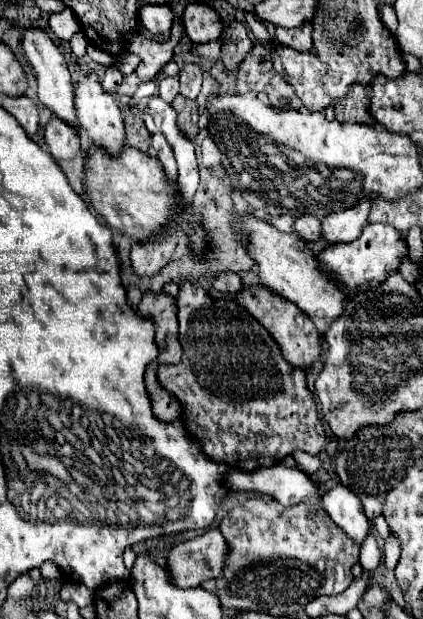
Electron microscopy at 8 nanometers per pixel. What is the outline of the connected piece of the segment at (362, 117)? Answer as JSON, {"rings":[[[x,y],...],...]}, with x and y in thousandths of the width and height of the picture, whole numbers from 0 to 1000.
{"rings":[[[832,139],[827,158],[799,162],[790,168],[799,197],[837,197],[837,200],[889,200],[879,184],[870,181],[875,145],[865,139]]]}

